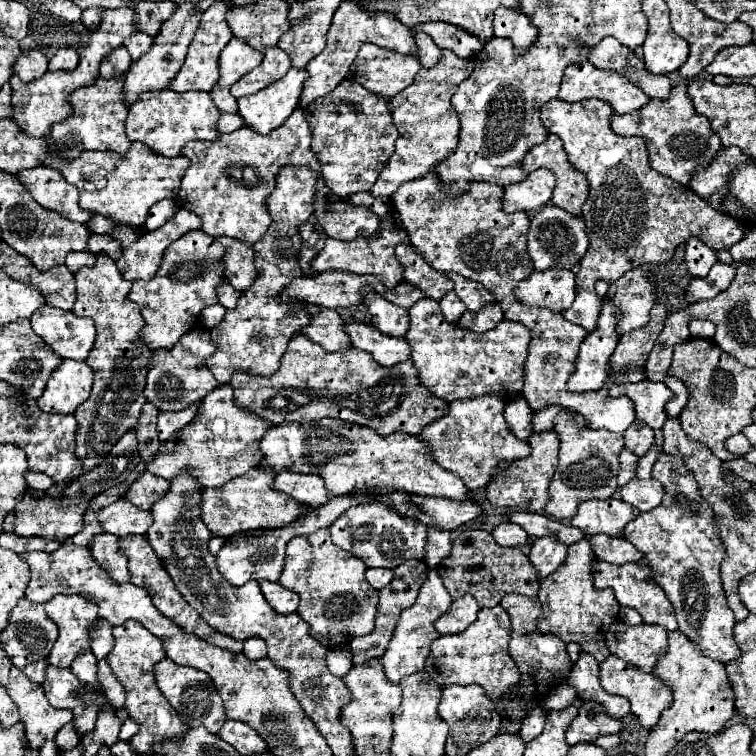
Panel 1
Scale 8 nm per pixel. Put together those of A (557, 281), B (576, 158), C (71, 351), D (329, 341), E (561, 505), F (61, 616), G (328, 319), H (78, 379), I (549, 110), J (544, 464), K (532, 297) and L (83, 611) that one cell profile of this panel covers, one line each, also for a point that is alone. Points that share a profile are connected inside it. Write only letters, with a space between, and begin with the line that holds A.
A K
B I
C
D G
E
F L
H
J

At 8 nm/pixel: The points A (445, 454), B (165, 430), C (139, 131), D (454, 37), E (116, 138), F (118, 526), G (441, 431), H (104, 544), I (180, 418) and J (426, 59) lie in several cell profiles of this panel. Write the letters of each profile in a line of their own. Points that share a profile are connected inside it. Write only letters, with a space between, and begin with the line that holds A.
A G
B I
C
D
E
F
H
J

